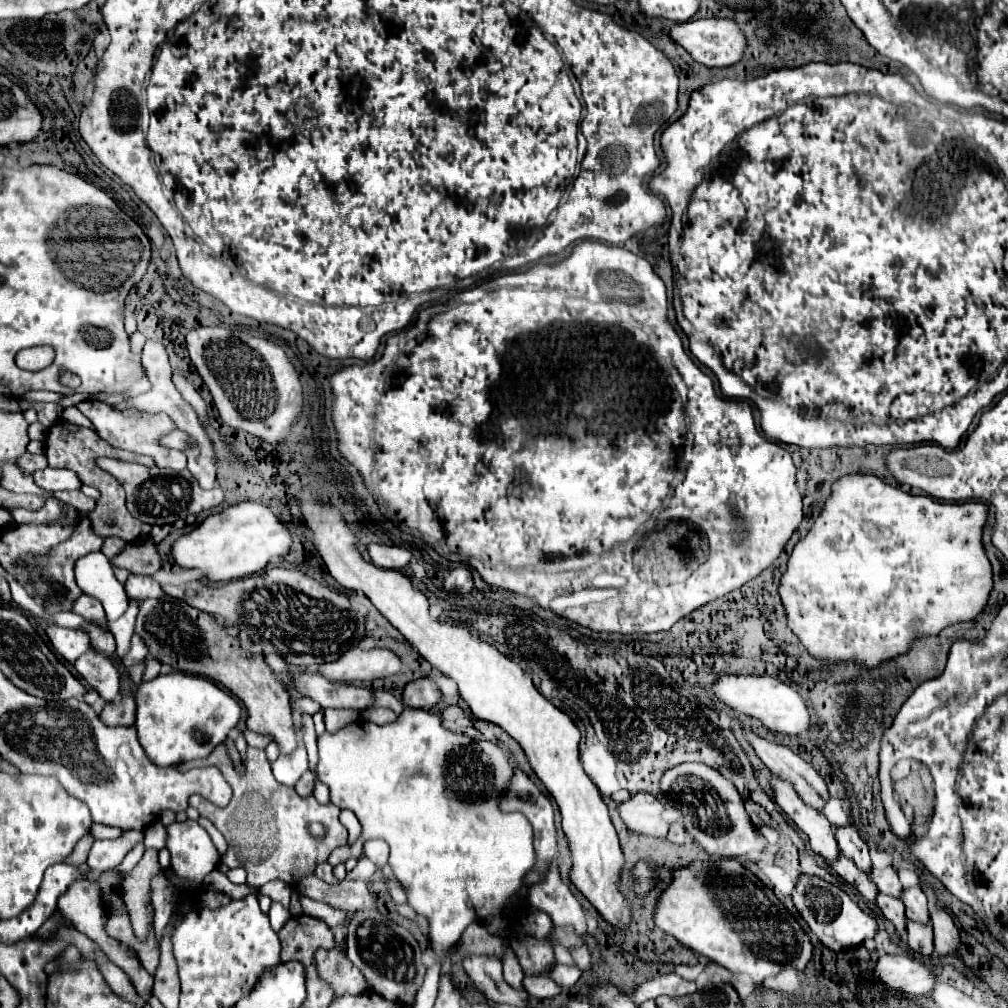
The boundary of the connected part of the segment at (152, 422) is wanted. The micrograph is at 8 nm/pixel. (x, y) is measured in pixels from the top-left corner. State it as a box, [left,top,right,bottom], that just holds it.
[76,401,186,471]

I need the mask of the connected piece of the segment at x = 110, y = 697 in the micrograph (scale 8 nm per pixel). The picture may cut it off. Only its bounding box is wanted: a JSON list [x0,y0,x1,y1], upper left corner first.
[74,649,118,701]

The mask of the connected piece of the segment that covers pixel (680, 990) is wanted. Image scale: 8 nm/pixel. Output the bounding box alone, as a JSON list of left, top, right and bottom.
[628,973,696,1005]

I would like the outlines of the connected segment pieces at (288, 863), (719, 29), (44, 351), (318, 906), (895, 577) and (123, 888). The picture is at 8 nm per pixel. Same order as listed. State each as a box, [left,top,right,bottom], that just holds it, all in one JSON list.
[[178,745,348,887],[672,19,748,67],[16,347,54,371],[298,895,346,927],[780,475,992,667],[120,849,162,941]]

